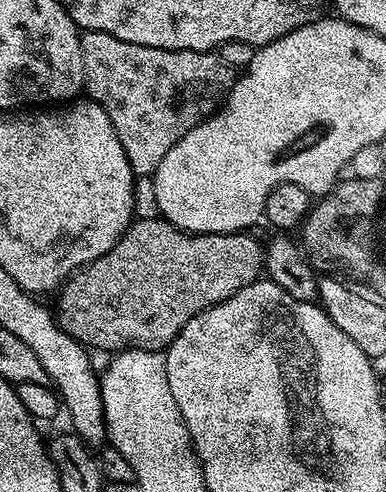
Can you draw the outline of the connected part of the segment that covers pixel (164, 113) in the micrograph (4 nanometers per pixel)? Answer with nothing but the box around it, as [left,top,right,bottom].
[79,31,232,176]

